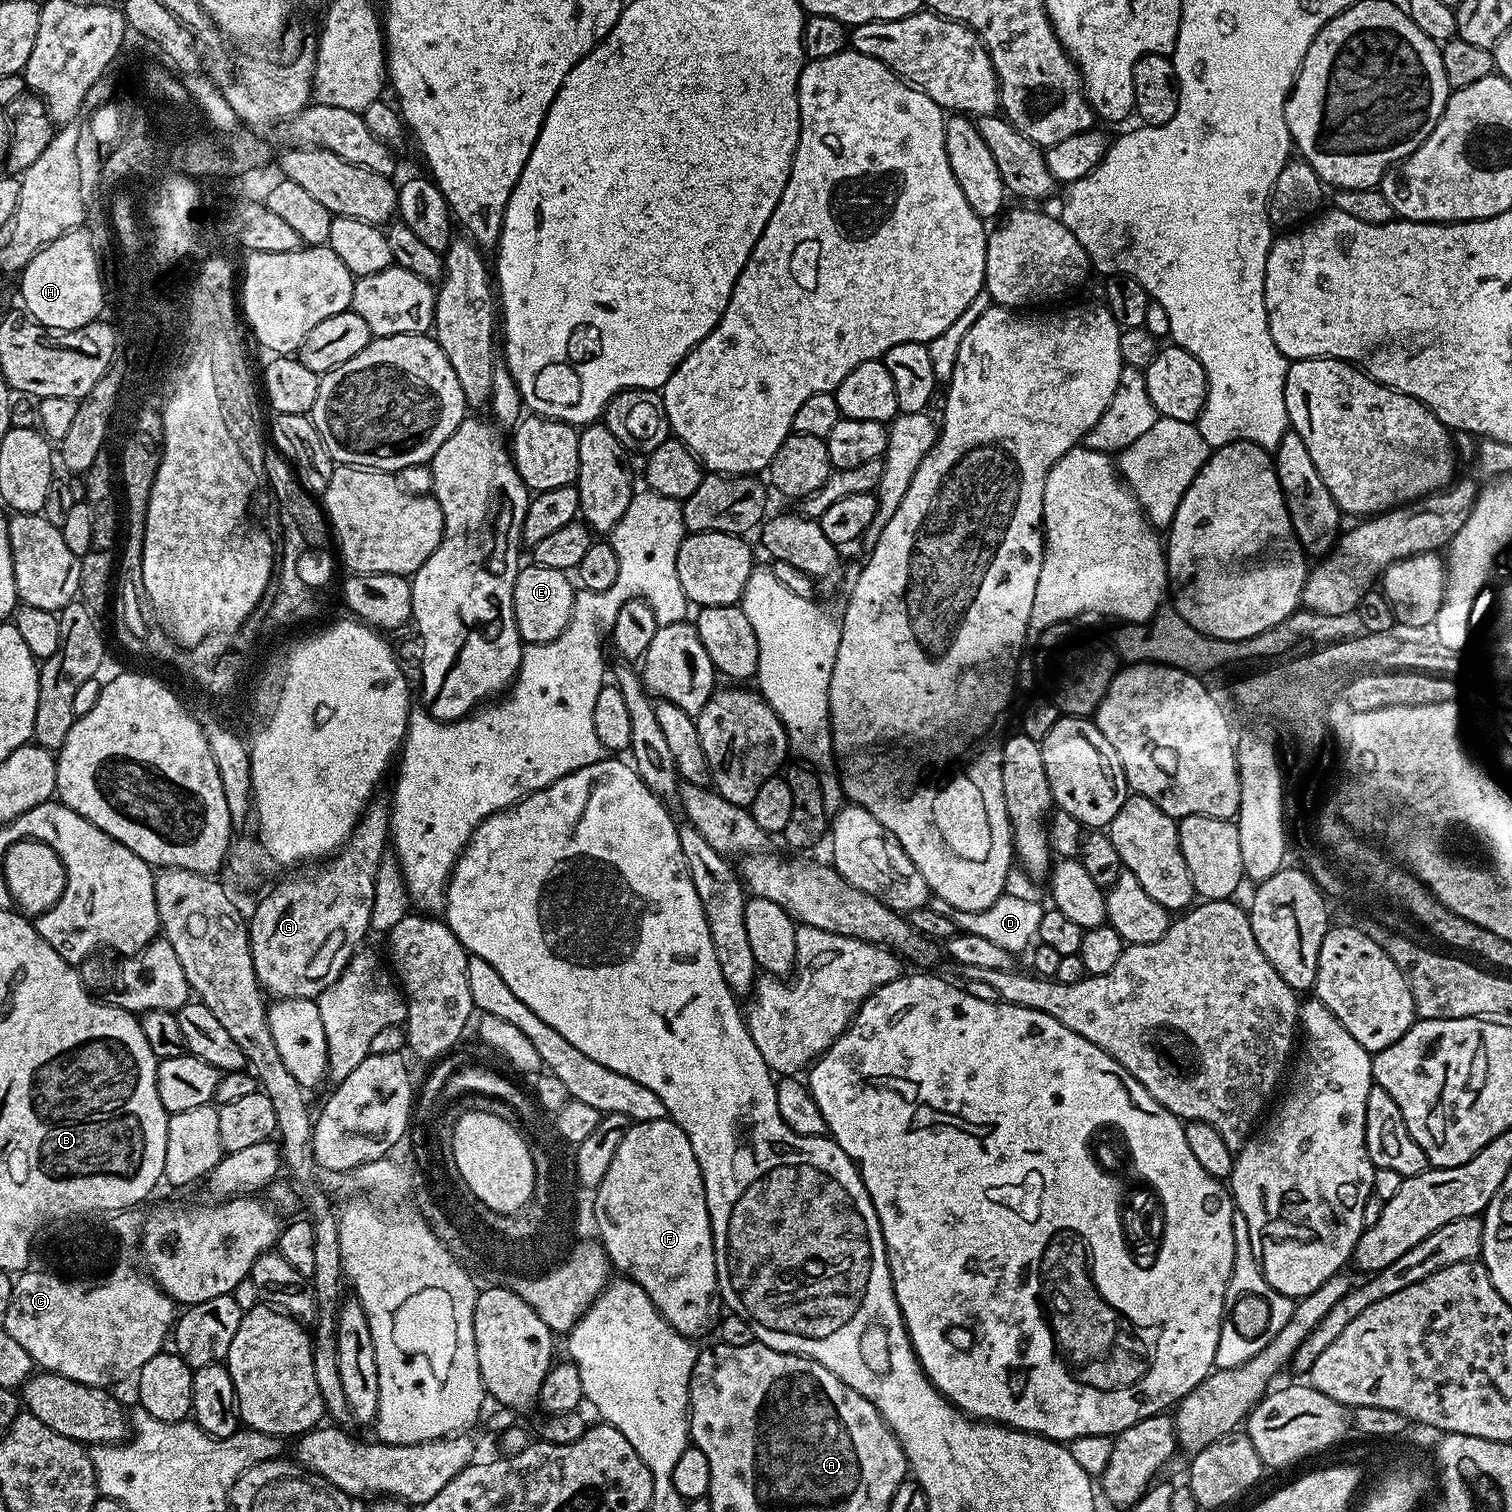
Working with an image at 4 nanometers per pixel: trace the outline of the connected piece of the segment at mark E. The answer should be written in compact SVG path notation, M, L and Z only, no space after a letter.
M525 563L514 582L514 618L521 640L525 644L554 642L554 638L558 638L570 622L576 593L573 577L569 573L550 570L550 566Z

